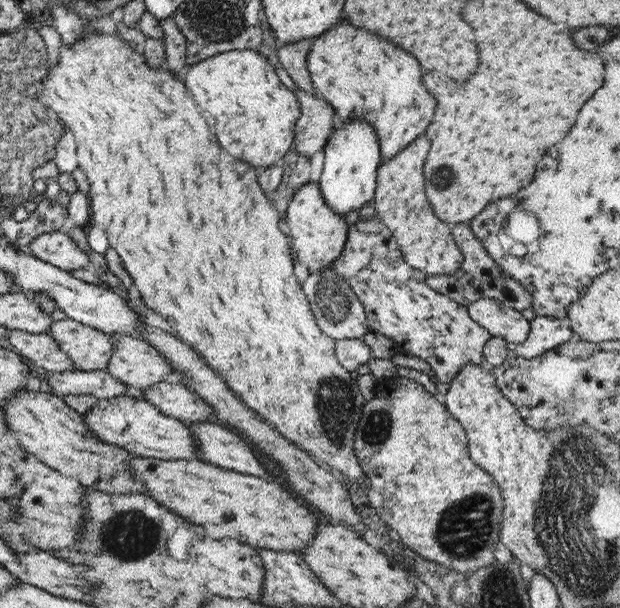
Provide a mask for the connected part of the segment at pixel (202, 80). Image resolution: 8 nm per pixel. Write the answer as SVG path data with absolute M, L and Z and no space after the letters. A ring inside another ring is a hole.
M231 50L188 67L185 87L203 109L213 113L219 147L251 167L269 167L280 161L293 143L299 103L277 79L267 60L255 50Z

